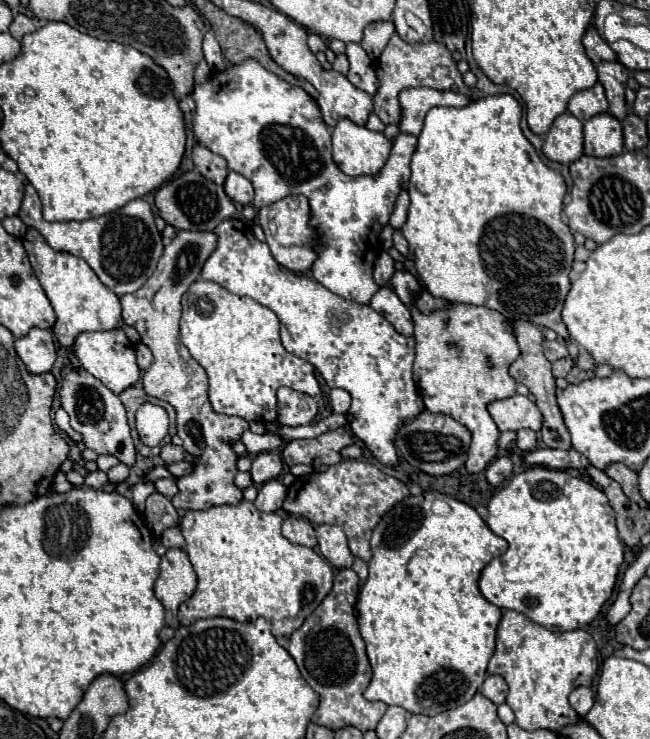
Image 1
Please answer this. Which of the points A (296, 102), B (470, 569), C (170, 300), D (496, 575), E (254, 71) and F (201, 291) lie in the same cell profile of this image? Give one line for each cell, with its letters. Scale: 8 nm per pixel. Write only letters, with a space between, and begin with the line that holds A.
A E
B
C
D
F

